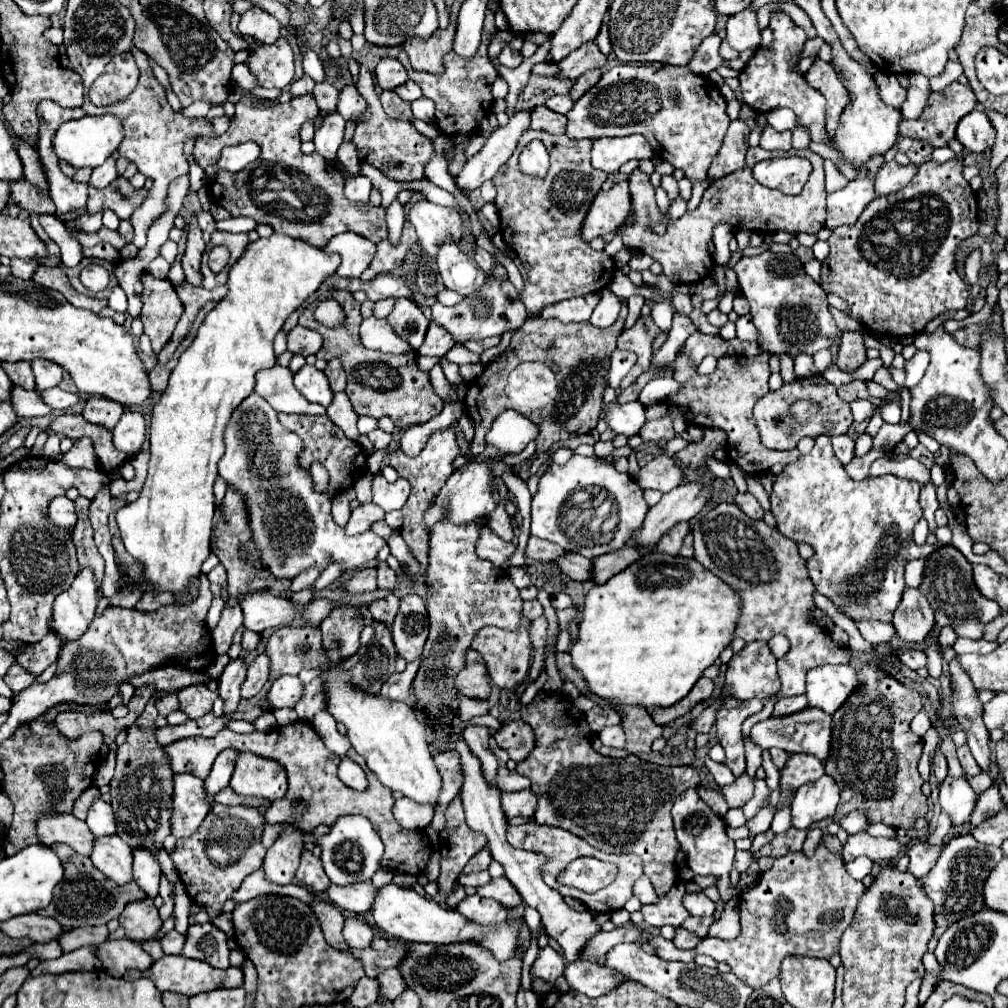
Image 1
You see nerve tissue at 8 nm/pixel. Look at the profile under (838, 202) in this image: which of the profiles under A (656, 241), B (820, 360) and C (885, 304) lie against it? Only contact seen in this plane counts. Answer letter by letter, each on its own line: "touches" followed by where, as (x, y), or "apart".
A: touches (826, 210)
B: apart
C: touches (857, 218)

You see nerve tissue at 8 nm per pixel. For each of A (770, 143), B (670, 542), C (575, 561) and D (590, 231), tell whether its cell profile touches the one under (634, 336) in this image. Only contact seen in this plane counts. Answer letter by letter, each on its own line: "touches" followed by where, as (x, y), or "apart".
A: apart
B: apart
C: apart
D: apart

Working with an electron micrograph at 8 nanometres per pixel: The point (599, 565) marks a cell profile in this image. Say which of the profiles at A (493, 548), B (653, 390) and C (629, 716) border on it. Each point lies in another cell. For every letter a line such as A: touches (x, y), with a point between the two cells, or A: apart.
A: apart
B: apart
C: apart

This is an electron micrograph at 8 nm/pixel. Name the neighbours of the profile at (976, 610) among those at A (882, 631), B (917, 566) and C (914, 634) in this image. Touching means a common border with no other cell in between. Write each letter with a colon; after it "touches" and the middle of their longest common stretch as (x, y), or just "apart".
A: apart
B: touches (922, 574)
C: touches (928, 604)

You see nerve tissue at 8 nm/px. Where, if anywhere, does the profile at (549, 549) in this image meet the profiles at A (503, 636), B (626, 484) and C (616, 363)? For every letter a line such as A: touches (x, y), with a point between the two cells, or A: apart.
A: apart
B: touches (549, 541)
C: apart

